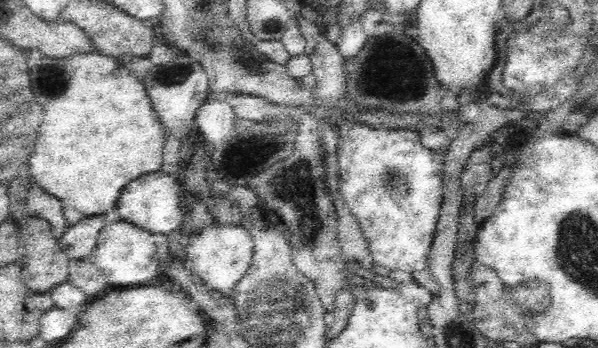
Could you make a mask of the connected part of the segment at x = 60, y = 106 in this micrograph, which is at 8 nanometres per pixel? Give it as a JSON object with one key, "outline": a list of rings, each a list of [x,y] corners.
{"outline":[[[94,51],[93,53],[78,53],[78,55],[66,58],[54,59],[43,57],[39,65],[30,66],[30,77],[32,77],[31,88],[33,89],[33,94],[36,96],[38,103],[43,109],[43,120],[39,126],[34,152],[29,160],[28,175],[36,179],[36,184],[38,184],[41,189],[44,189],[45,193],[50,193],[50,195],[60,201],[66,225],[76,225],[81,219],[90,216],[104,216],[110,209],[116,208],[116,201],[118,201],[122,189],[125,189],[130,181],[138,179],[140,175],[143,176],[147,173],[154,173],[163,165],[162,149],[164,149],[164,145],[166,141],[168,141],[168,136],[166,136],[164,128],[158,123],[158,118],[152,109],[148,95],[146,95],[144,85],[142,85],[138,79],[134,79],[134,77],[130,75],[130,71],[116,58],[102,55],[98,51]]]}

